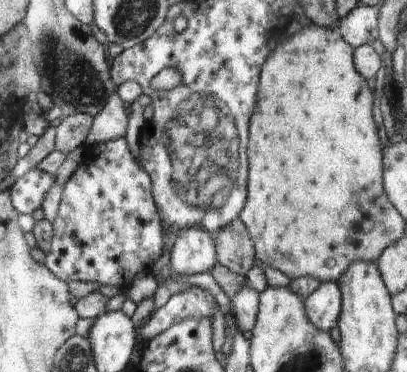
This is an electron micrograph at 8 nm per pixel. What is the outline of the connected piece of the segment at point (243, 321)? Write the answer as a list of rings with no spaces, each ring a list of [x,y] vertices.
[[[246,280],[243,288],[231,299],[232,319],[237,328],[249,337],[254,329],[259,312],[259,294]]]

